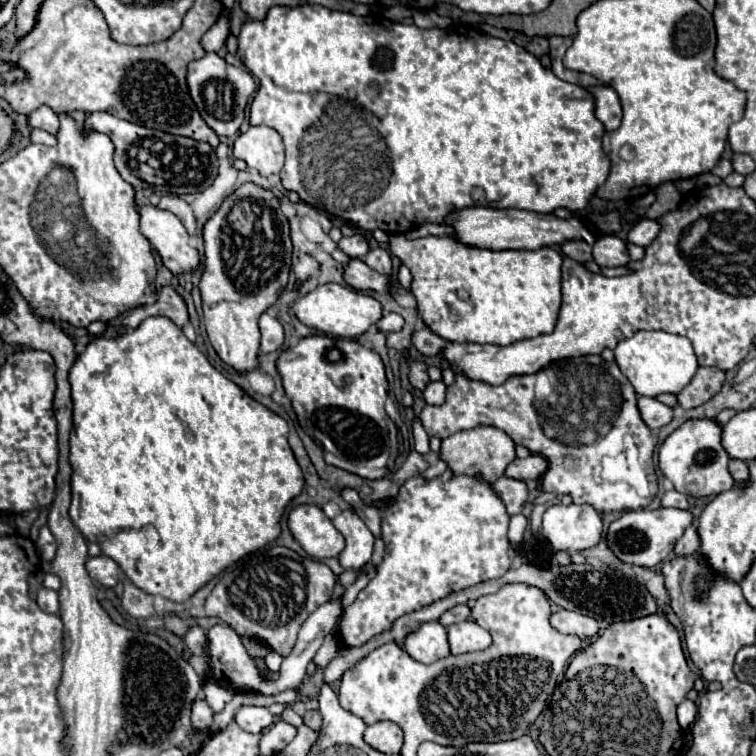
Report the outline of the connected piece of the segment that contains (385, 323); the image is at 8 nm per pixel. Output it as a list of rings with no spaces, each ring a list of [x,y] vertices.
[[[384,313],[384,317],[376,323],[376,327],[378,327],[380,331],[384,331],[384,333],[400,331],[402,325],[404,325],[404,319],[402,319],[402,315],[398,315],[398,313]]]

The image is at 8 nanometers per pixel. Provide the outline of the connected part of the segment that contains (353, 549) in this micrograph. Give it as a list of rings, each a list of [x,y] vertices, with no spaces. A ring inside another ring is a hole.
[[[342,511],[338,517],[334,517],[332,523],[346,539],[346,547],[338,555],[340,565],[344,569],[364,567],[372,557],[372,545],[374,545],[374,535],[370,533],[370,529],[354,511]]]

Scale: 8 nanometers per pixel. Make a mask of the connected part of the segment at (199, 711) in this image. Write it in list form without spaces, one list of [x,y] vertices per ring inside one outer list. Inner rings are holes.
[[[198,697],[194,701],[194,707],[192,707],[192,719],[194,719],[194,727],[198,727],[198,731],[210,727],[210,719],[212,719],[212,713],[210,713],[210,707],[206,703],[204,697]]]

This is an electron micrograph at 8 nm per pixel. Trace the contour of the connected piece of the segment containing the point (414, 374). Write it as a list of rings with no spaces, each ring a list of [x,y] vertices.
[[[410,361],[408,379],[410,379],[412,387],[416,387],[416,389],[422,391],[426,387],[426,383],[430,381],[430,377],[426,373],[426,363],[422,363],[422,361]]]

